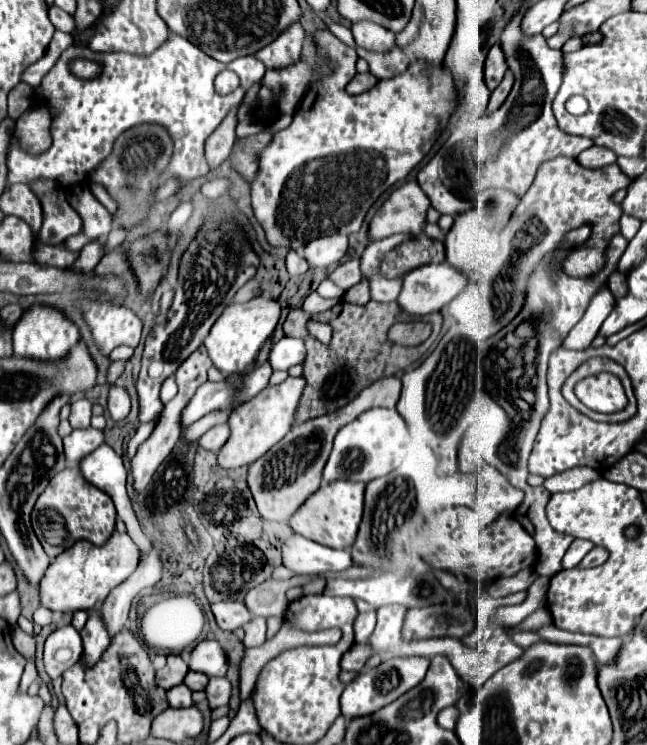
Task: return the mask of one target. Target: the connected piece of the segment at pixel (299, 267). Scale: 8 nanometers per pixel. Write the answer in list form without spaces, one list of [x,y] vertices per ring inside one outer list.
[[[288,253],[288,257],[286,257],[286,267],[288,267],[288,271],[290,271],[290,275],[296,275],[296,273],[304,273],[306,269],[308,269],[308,265],[306,265],[306,261],[304,261],[304,257],[300,257],[298,253]]]

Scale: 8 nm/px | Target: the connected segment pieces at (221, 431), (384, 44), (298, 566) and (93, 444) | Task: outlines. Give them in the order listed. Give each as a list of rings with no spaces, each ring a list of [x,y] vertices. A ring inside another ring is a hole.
[[[220,423],[200,437],[200,447],[210,449],[210,451],[220,451],[220,447],[228,441],[228,437],[230,437],[228,423]]]
[[[358,21],[352,25],[356,45],[374,53],[388,53],[396,45],[396,35],[372,21]]]
[[[300,535],[286,539],[286,543],[282,545],[282,559],[288,569],[306,575],[346,571],[352,565],[348,549],[332,549]]]
[[[88,427],[88,429],[76,429],[72,431],[68,437],[64,437],[64,453],[68,459],[68,465],[74,467],[78,465],[78,461],[92,453],[96,447],[100,447],[104,443],[104,433]]]

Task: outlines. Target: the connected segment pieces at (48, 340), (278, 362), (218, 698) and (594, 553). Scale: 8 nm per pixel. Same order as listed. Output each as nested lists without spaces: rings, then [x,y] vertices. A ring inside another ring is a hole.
[[[34,305],[32,309],[24,311],[20,321],[14,327],[14,333],[12,333],[14,355],[24,357],[24,359],[36,359],[42,363],[64,361],[70,355],[76,341],[78,341],[76,325],[70,323],[60,311],[56,311],[52,307],[42,307],[42,305]]]
[[[282,337],[278,343],[274,343],[274,347],[270,349],[270,365],[274,369],[290,369],[292,365],[298,365],[304,361],[306,355],[306,347],[302,339],[296,337]]]
[[[210,677],[206,695],[208,695],[208,703],[212,709],[220,705],[228,705],[230,695],[232,695],[232,683],[228,681],[228,677]]]
[[[594,547],[592,551],[588,551],[586,553],[586,557],[580,561],[580,569],[590,569],[590,567],[598,567],[598,565],[602,565],[602,563],[606,563],[606,559],[608,559],[608,549],[604,549],[604,547]]]

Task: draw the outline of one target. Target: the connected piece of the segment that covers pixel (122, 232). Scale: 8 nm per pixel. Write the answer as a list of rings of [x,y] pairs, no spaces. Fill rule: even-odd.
[[[125,228],[111,230],[104,245],[109,250],[113,250],[125,241],[127,235],[128,229]]]

